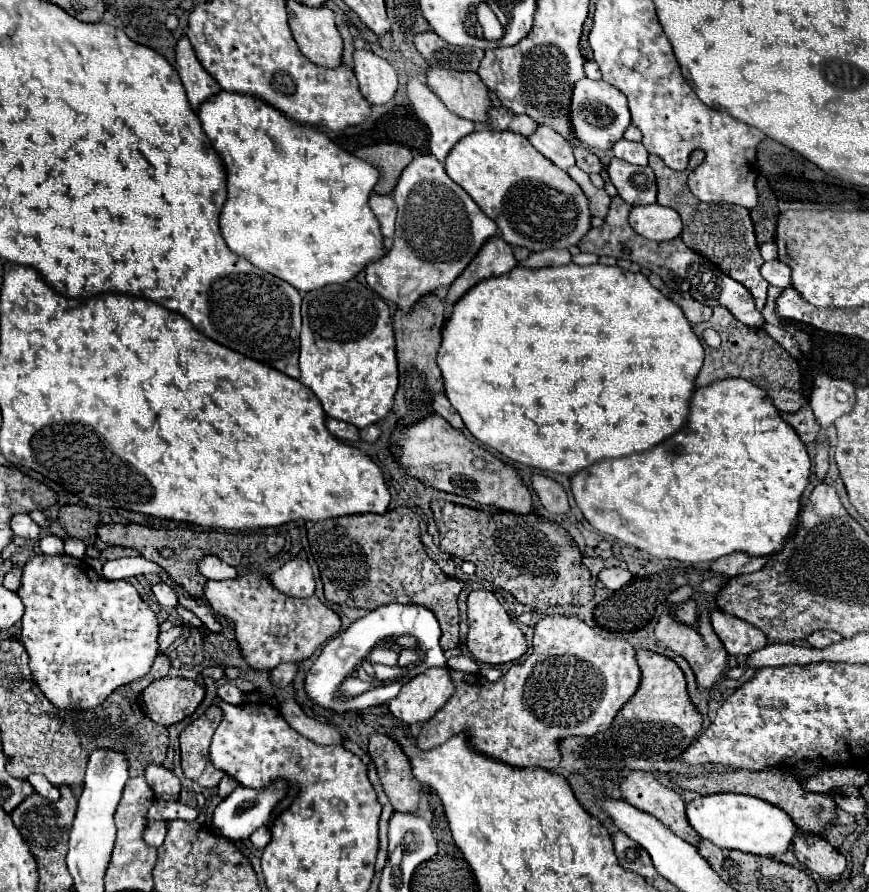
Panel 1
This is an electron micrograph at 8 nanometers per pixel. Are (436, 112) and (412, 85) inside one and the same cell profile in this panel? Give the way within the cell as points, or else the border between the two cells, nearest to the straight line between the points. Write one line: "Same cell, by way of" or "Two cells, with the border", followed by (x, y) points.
Same cell, by way of (420, 102)

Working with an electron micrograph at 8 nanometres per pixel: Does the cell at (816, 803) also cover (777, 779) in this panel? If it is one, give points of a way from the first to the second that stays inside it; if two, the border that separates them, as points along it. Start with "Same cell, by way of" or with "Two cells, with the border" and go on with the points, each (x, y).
Same cell, by way of (803, 804)

